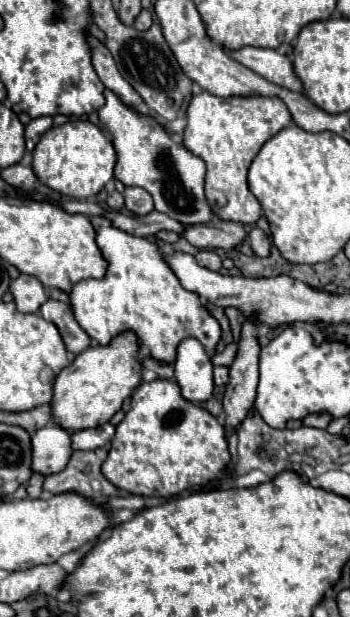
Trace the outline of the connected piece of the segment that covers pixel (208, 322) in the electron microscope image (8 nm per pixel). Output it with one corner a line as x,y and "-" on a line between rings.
90,218
96,228
96,242
108,260
108,272
104,280
82,280
74,284
70,292
70,304
78,324
84,332
106,346
122,332
132,332
142,348
150,350
150,358
160,364
174,364
178,342
184,338
198,338
208,356
214,356
216,344
222,338
218,320
202,306
200,296
180,286
180,280
168,266
164,254
156,242
148,238
134,238
116,226
110,226
106,218

